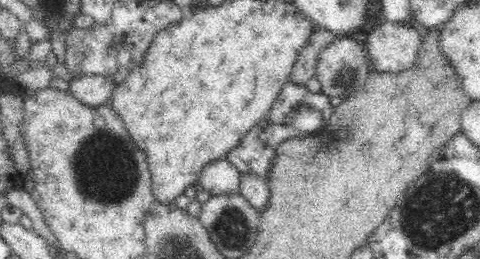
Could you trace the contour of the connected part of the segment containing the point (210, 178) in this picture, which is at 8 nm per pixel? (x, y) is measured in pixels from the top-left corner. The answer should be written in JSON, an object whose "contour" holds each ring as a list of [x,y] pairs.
{"contour":[[[224,158],[210,162],[202,167],[201,173],[195,180],[195,185],[208,191],[211,195],[229,194],[239,191],[241,172]]]}

